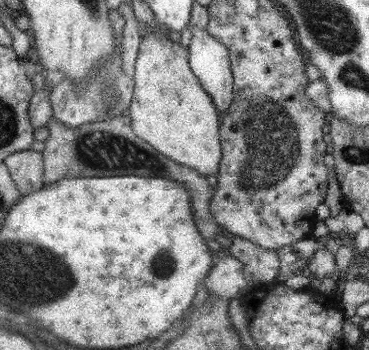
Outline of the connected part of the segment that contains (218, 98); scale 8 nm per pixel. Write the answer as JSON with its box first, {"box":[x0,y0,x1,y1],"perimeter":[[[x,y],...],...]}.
{"box":[188,26,235,117],"perimeter":[[[196,26],[189,29],[192,32],[192,40],[188,45],[192,72],[199,78],[204,91],[212,96],[212,103],[219,117],[222,117],[230,110],[232,99],[235,98],[234,73],[231,71],[228,49],[207,29]]]}

